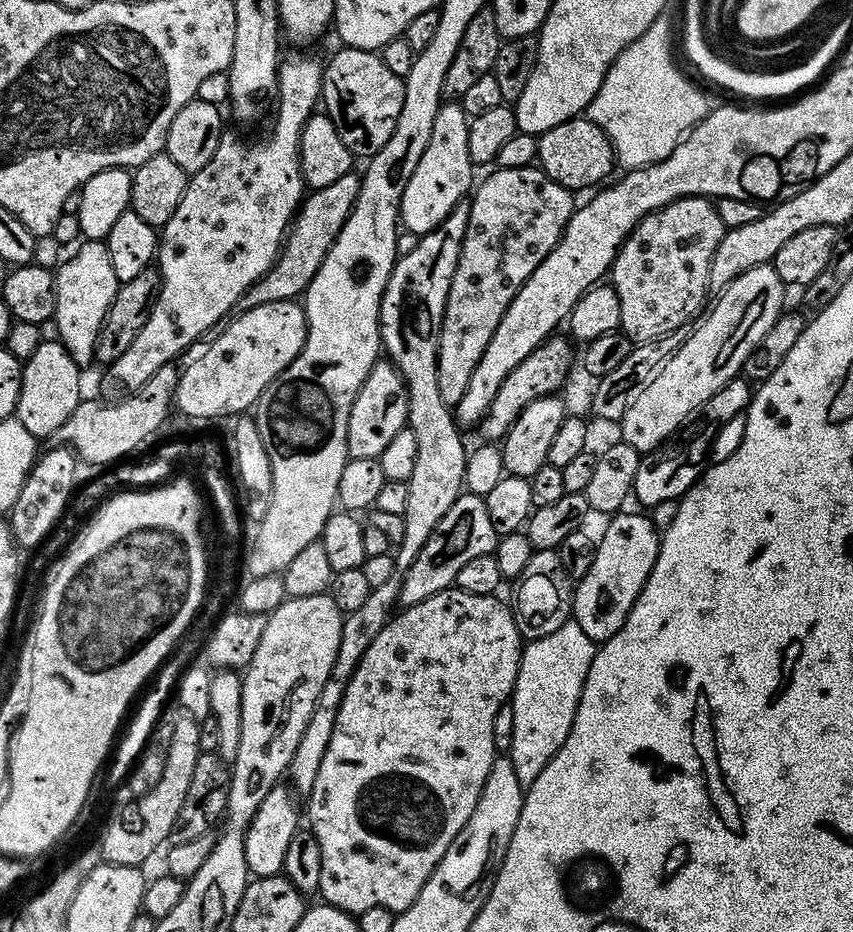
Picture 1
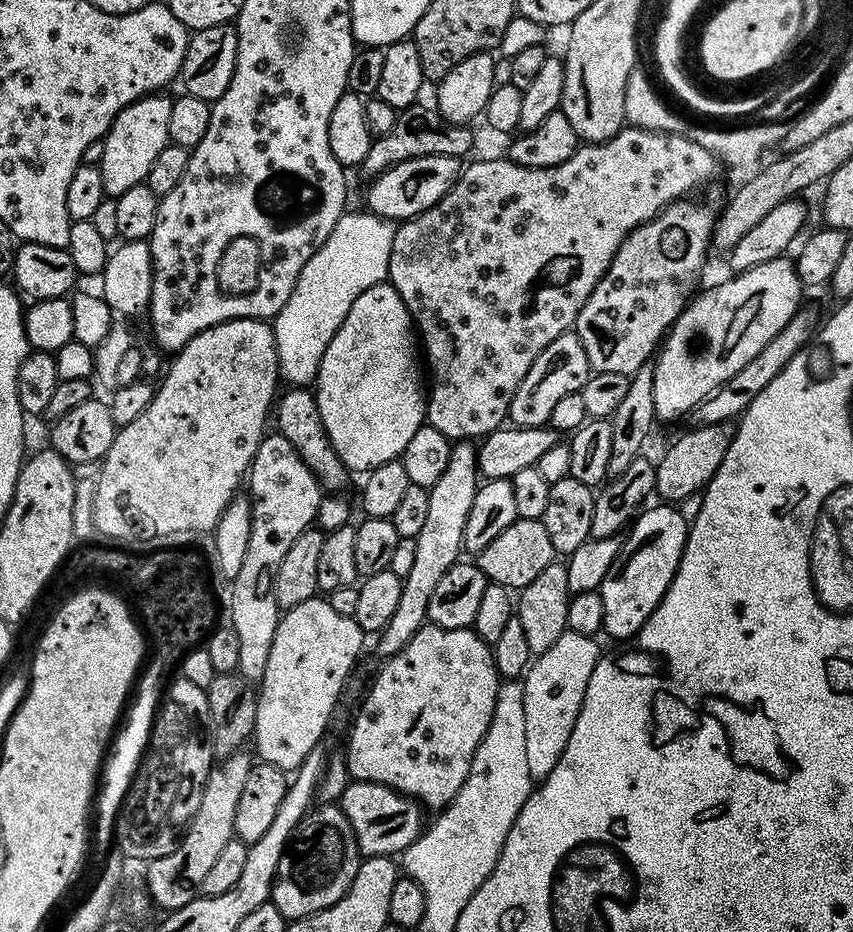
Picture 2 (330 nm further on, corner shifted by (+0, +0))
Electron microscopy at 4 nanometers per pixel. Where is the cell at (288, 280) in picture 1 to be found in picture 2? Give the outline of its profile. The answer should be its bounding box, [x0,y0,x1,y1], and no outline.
[358,102,473,178]

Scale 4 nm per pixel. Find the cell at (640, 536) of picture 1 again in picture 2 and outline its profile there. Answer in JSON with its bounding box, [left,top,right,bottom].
[598,502,690,642]

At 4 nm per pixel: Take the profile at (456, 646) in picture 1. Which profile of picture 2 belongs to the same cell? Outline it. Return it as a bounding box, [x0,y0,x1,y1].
[346,622,502,810]

